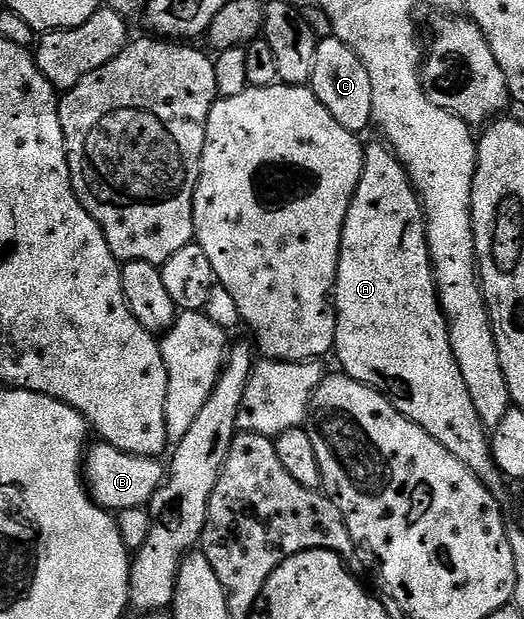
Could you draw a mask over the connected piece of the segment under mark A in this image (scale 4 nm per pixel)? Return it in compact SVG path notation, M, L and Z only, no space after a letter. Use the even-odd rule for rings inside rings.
M379 143L379 145L367 144L365 146L364 167L360 175L360 183L356 187L356 195L352 199L352 203L348 207L348 215L344 219L338 274L336 275L332 300L334 302L334 311L338 315L336 339L334 340L332 353L333 356L338 356L338 361L342 364L341 372L345 376L356 379L360 383L364 383L384 394L392 403L392 407L396 407L396 411L400 411L409 421L416 423L428 435L432 435L432 439L436 439L436 443L440 443L440 447L444 447L452 455L456 455L456 459L460 459L460 463L464 463L470 468L478 476L480 483L484 483L484 487L488 487L488 491L492 496L499 499L505 498L506 485L508 486L507 478L503 477L501 471L498 470L497 463L494 461L494 452L490 446L491 434L488 432L486 424L480 419L480 415L476 415L472 395L468 395L468 383L464 383L464 375L460 375L460 363L456 363L456 355L452 351L450 330L446 323L442 304L438 298L438 284L434 282L434 268L430 262L428 239L426 238L426 212L422 210L422 201L419 199L414 185L410 182L410 176L406 174L406 169L398 162L398 156L395 155L393 149L385 143Z

